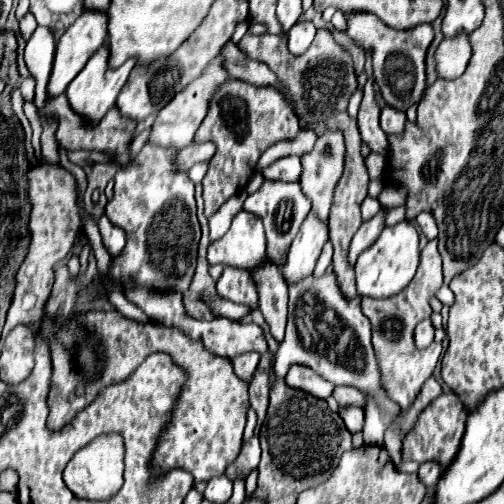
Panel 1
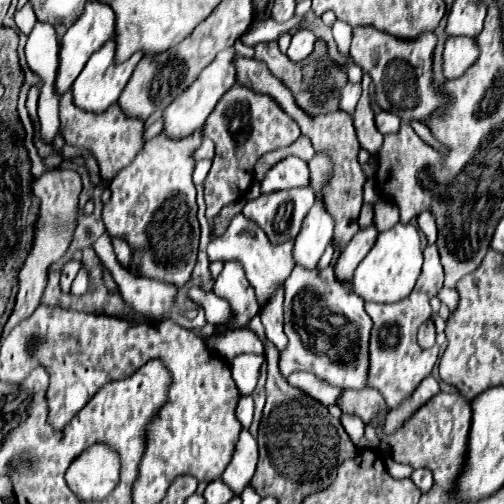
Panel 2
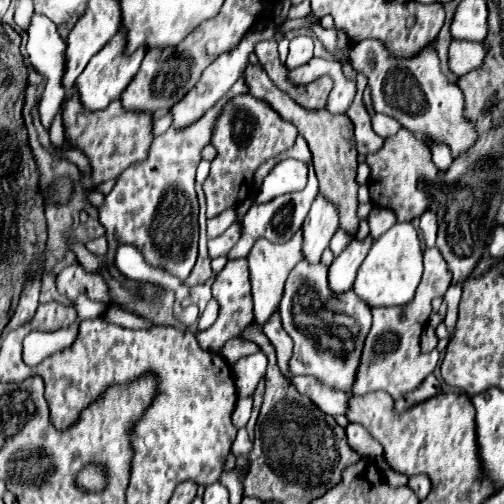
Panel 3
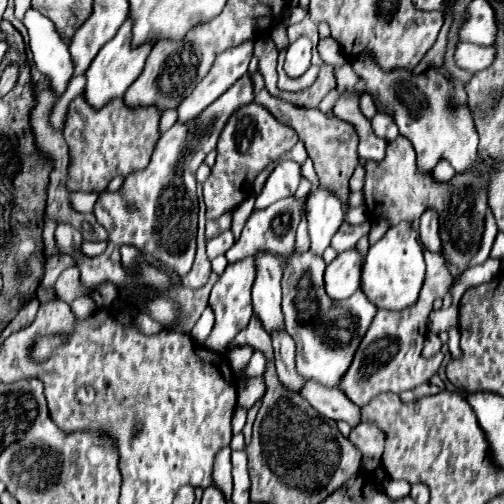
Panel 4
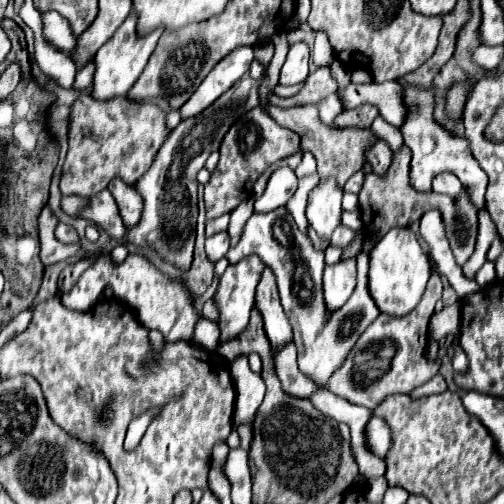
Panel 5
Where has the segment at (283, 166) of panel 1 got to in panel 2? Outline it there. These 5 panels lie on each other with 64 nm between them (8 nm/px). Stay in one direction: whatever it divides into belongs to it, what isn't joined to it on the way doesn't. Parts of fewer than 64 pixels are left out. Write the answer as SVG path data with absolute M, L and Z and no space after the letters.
M288 156L272 166L264 180L262 192L272 192L278 188L300 188L308 186L308 164L296 156Z

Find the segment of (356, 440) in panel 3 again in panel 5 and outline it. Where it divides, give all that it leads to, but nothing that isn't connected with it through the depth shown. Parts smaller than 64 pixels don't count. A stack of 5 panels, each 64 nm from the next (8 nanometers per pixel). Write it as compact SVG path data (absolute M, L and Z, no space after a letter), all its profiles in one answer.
M376 416L370 418L370 422L366 424L364 436L366 436L366 446L372 454L384 456L388 452L388 444L390 444L388 426L384 426L384 422L380 422Z

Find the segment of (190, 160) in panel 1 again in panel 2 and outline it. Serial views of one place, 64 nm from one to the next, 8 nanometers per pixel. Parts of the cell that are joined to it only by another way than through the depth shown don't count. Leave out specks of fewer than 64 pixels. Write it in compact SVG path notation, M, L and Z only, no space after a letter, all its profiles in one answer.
M202 140L202 144L194 150L194 162L200 162L200 160L209 159L212 160L214 158L214 144L212 144L212 140Z

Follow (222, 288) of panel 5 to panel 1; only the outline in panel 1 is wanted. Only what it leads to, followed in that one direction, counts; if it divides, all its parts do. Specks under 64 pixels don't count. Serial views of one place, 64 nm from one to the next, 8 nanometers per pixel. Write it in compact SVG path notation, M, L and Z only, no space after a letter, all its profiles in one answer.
M224 266L222 276L216 282L216 290L222 298L232 300L236 304L248 304L252 308L258 306L258 292L252 276L248 276L246 270L234 268L234 266Z

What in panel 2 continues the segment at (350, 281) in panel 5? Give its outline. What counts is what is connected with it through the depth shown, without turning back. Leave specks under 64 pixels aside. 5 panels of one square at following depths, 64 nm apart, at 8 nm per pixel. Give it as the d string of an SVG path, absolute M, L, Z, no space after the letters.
M370 224L368 228L362 228L360 232L356 232L356 236L348 242L348 246L344 248L344 252L340 254L340 258L338 258L336 266L334 266L336 278L340 282L352 278L356 266L366 256L366 252L370 252L376 238L378 238L378 228L374 224Z

